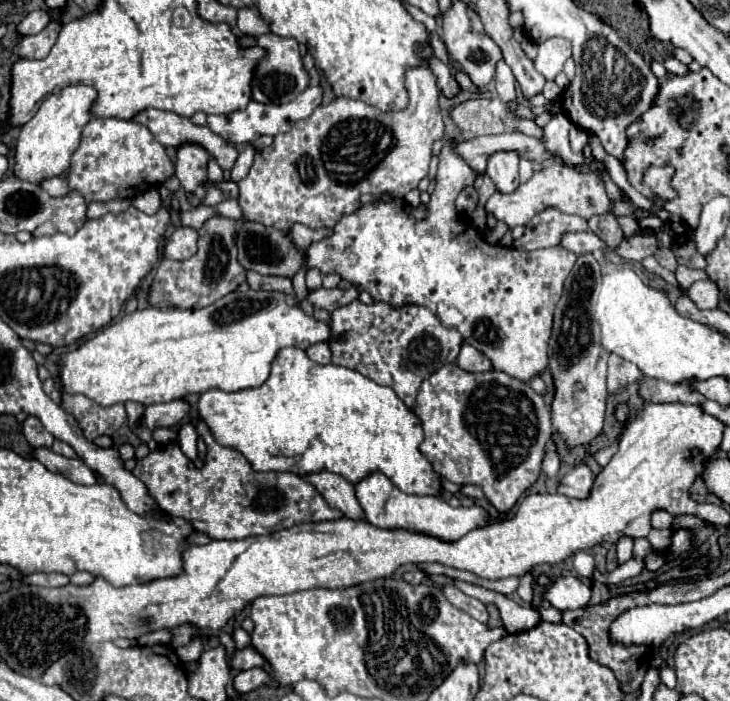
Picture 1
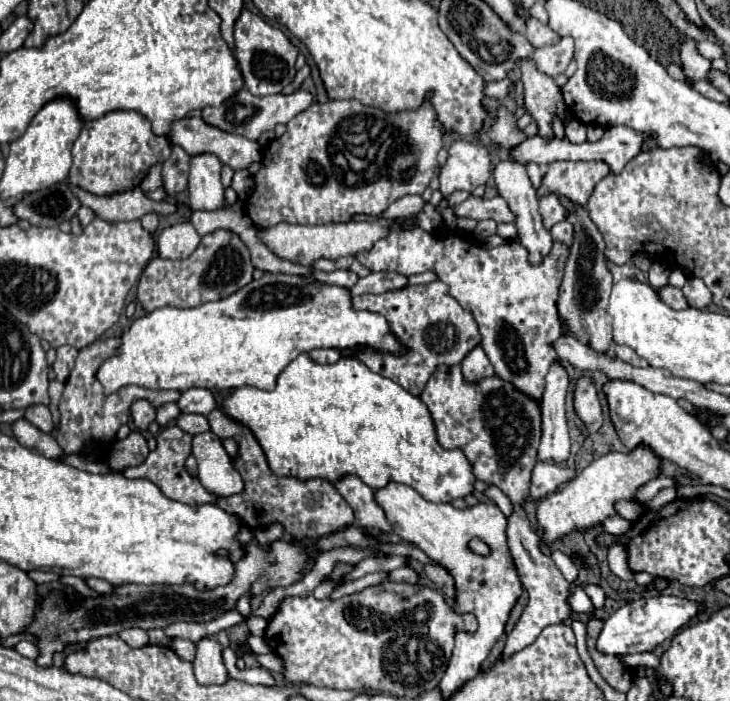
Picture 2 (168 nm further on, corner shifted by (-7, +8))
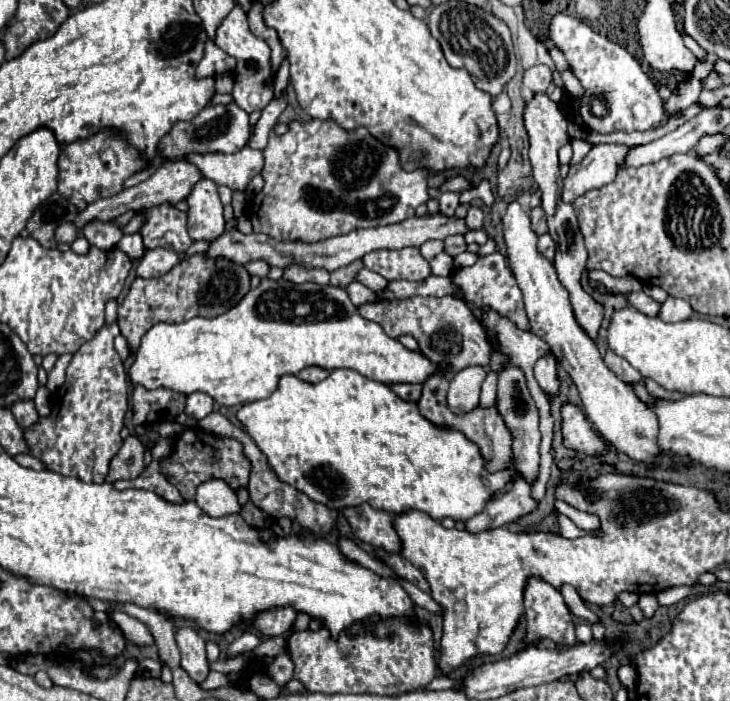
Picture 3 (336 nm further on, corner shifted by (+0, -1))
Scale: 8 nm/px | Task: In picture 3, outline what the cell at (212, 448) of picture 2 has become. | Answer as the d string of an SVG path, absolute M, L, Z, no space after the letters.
M210 478L202 482L196 488L196 504L208 514L208 516L226 516L226 514L238 514L242 506L238 504L236 490L222 478Z

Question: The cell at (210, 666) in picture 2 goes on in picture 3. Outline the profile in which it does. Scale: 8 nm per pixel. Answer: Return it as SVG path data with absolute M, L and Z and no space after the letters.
M182 628L176 632L176 642L180 648L180 666L194 682L202 684L210 672L204 640L192 628Z

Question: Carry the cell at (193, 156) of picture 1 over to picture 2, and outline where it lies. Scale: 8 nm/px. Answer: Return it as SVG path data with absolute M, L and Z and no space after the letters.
M203 153L191 159L189 173L189 209L191 211L215 211L225 205L225 187L221 185L221 161Z

